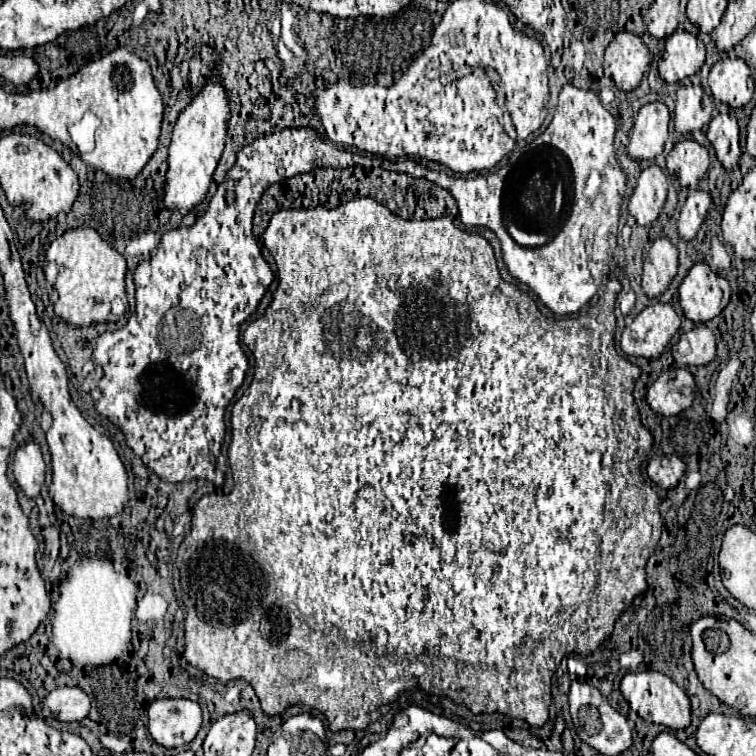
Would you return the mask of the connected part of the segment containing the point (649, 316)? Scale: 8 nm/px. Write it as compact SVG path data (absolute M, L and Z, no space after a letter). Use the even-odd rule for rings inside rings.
M653 302L623 330L621 348L627 356L657 358L663 354L679 326L681 320L671 304Z

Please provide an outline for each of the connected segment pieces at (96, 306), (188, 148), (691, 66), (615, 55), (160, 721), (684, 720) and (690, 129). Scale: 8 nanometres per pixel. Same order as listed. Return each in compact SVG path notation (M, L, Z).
M83 226L79 230L65 232L63 236L51 242L45 254L45 274L47 274L47 280L53 284L53 292L49 294L49 300L55 310L55 316L71 326L89 326L93 322L117 322L121 314L113 314L111 304L115 298L121 298L121 300L127 298L125 296L125 270L127 270L125 258L115 248L111 248L103 238L99 238L95 230Z
M219 78L207 82L207 86L179 114L173 126L169 156L167 156L169 168L165 174L167 180L165 180L165 194L163 194L163 204L167 210L179 212L185 216L193 212L193 208L205 198L211 176L225 148L225 132L227 132L229 116L231 116L231 110L227 104L227 94Z
M673 32L665 38L665 48L657 62L659 76L667 84L675 84L683 78L693 76L705 64L703 42L687 32Z
M619 32L605 50L603 68L623 92L631 92L639 86L647 74L651 54L643 40L631 32Z
M155 700L149 710L149 734L165 748L189 744L201 728L201 708L191 700Z
M629 672L621 680L621 692L625 700L629 702L631 710L637 712L643 720L649 720L653 724L663 724L673 730L683 730L691 724L691 704L687 694L665 674L661 672Z
M681 86L677 90L675 108L675 130L679 134L699 132L711 122L713 100L703 92L701 86Z

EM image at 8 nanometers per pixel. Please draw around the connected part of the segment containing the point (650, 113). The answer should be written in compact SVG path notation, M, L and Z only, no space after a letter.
M663 102L645 104L639 110L635 126L629 134L629 156L635 160L653 160L663 152L667 142L669 110Z

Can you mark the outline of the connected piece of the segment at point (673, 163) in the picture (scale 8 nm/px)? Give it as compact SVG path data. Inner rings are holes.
M681 140L667 156L667 170L681 186L695 186L709 168L709 152L695 140Z

